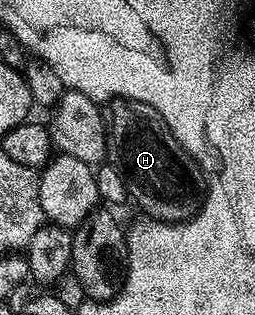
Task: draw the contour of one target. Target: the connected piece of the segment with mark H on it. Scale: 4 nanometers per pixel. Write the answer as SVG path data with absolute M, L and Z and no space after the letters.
M114 98L109 102L105 110L105 121L107 124L107 157L106 161L113 167L117 173L123 177L124 184L130 194L130 201L136 202L143 209L142 213L148 218L156 218L158 222L185 222L192 218L194 214L198 214L205 195L205 181L202 168L192 158L191 153L184 148L181 143L173 136L173 132L165 124L165 120L157 112L157 108L153 108L149 104L141 104L137 100L129 100L128 98Z

